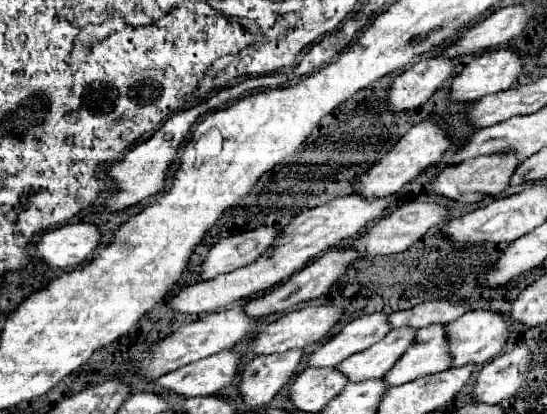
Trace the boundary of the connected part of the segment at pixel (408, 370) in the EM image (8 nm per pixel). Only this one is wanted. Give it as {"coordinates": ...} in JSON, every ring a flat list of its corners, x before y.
{"coordinates":[[431,325,429,329,417,329,413,345,401,355,383,381,389,387,397,387,419,377,445,371,449,361,445,357,445,337,441,337,441,329,445,327]]}

